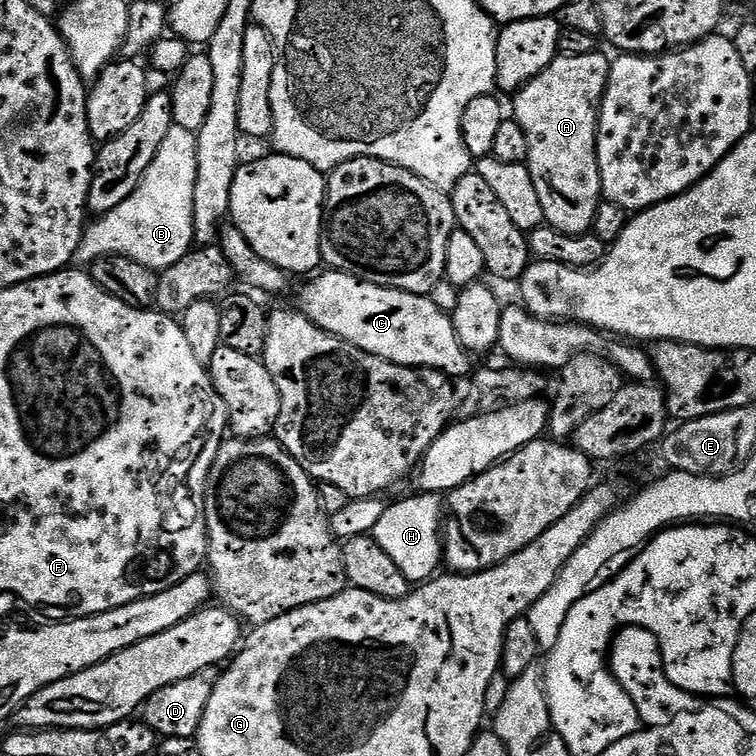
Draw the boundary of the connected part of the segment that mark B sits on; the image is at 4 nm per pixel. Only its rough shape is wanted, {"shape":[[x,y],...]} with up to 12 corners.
{"shape":[[173,124],[75,263],[174,266],[194,247],[196,133]]}

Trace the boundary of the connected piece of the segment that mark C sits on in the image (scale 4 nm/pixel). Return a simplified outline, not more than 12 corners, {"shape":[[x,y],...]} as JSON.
{"shape":[[321,271],[314,326],[386,362],[469,375],[431,295]]}

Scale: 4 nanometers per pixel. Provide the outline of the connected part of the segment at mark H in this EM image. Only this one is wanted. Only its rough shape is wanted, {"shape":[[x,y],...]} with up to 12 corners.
{"shape":[[439,493],[389,503],[370,534],[409,583],[443,561]]}

